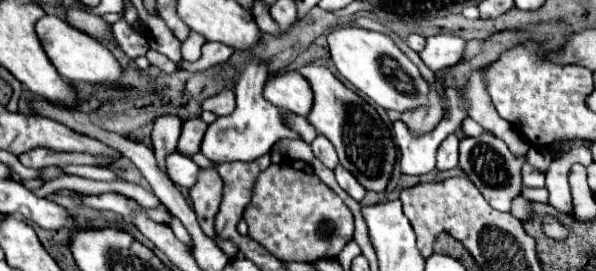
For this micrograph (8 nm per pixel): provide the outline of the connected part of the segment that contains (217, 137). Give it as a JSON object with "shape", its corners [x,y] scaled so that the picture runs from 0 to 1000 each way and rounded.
{"shape":[[[416,218],[403,269],[399,321],[396,321],[399,387],[396,387],[393,417],[379,424],[379,432],[366,432],[356,461],[349,461],[349,483],[342,498],[339,550],[336,550],[342,565],[342,579],[359,594],[362,609],[369,609],[376,594],[426,594],[426,587],[440,579],[443,565],[450,565],[463,520],[470,520],[477,506],[483,506],[483,513],[500,506],[500,491],[493,491],[490,476],[473,461],[473,446],[466,432],[470,402],[440,358],[446,292],[450,292],[450,232],[433,225],[433,218]]]}

